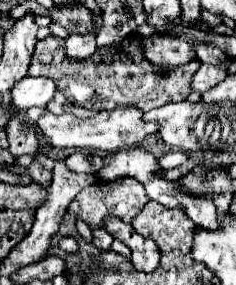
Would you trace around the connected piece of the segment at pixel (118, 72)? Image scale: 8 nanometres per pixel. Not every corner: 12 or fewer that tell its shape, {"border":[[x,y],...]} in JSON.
{"border":[[62,38],[37,42],[28,76],[52,78],[70,102],[142,112],[182,102],[198,60],[152,74],[128,38],[91,57]]}

